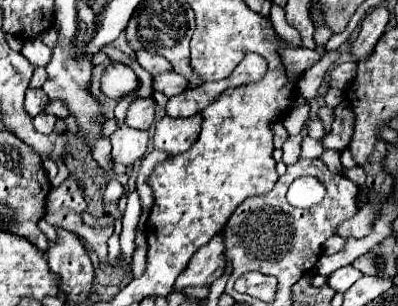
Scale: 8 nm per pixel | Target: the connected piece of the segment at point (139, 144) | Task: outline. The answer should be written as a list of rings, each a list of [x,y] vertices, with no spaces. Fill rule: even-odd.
[[[134,95],[122,97],[120,103],[114,109],[114,115],[118,119],[118,129],[110,135],[112,141],[112,159],[114,163],[122,163],[122,165],[134,165],[148,147],[148,133],[146,131],[138,131],[138,129],[130,129],[124,125],[124,113],[130,107],[128,103],[134,99]]]

